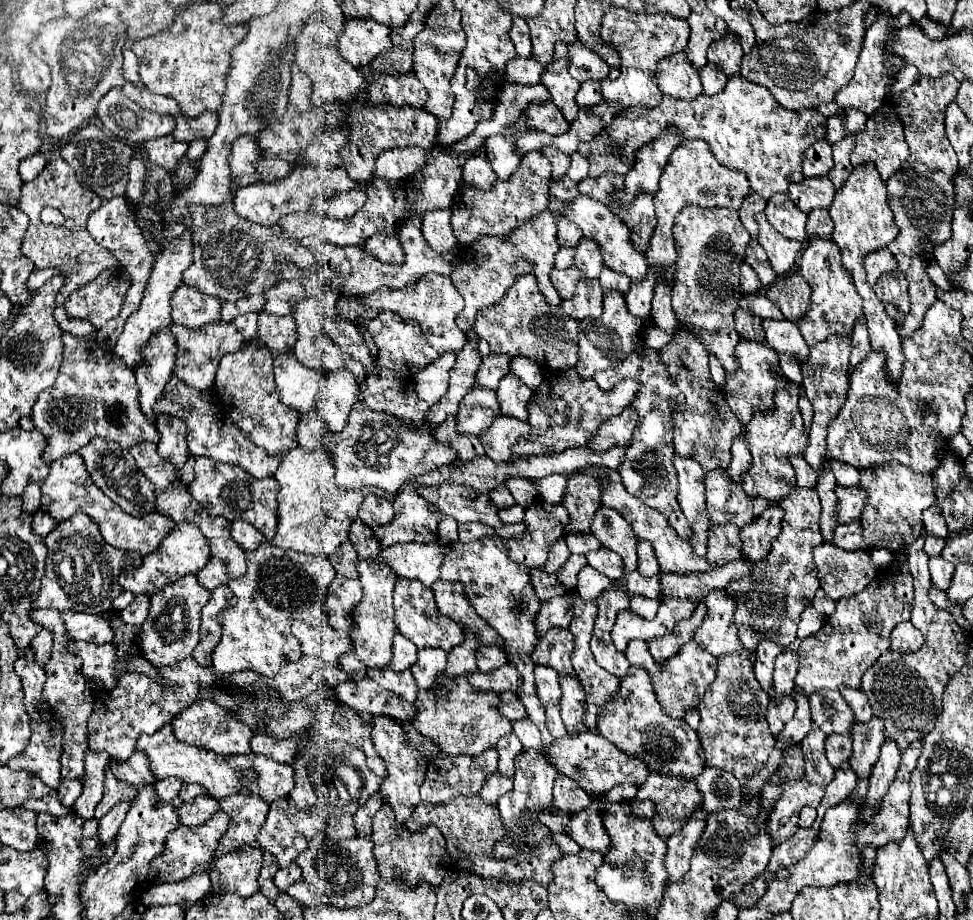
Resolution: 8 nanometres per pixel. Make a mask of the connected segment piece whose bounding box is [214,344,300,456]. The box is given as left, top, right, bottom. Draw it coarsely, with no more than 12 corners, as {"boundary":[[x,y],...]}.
{"boundary":[[244,344],[214,390],[270,456],[298,446],[298,412],[278,398],[272,352]]}

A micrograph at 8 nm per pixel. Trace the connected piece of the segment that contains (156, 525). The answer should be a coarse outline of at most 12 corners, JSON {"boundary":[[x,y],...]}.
{"boundary":[[80,454],[50,464],[42,510],[86,512],[108,544],[154,552],[174,528],[158,512],[126,516],[90,480]]}

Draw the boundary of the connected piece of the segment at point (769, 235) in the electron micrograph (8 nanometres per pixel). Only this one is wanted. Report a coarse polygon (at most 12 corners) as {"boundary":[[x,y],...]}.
{"boundary":[[762,212],[758,242],[778,276],[796,266],[802,244],[778,236]]}

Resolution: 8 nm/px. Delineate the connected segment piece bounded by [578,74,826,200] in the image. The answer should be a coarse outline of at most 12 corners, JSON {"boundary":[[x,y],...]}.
{"boundary":[[736,74],[716,96],[626,108],[580,144],[590,176],[626,176],[666,130],[704,140],[768,200],[824,138]]}

